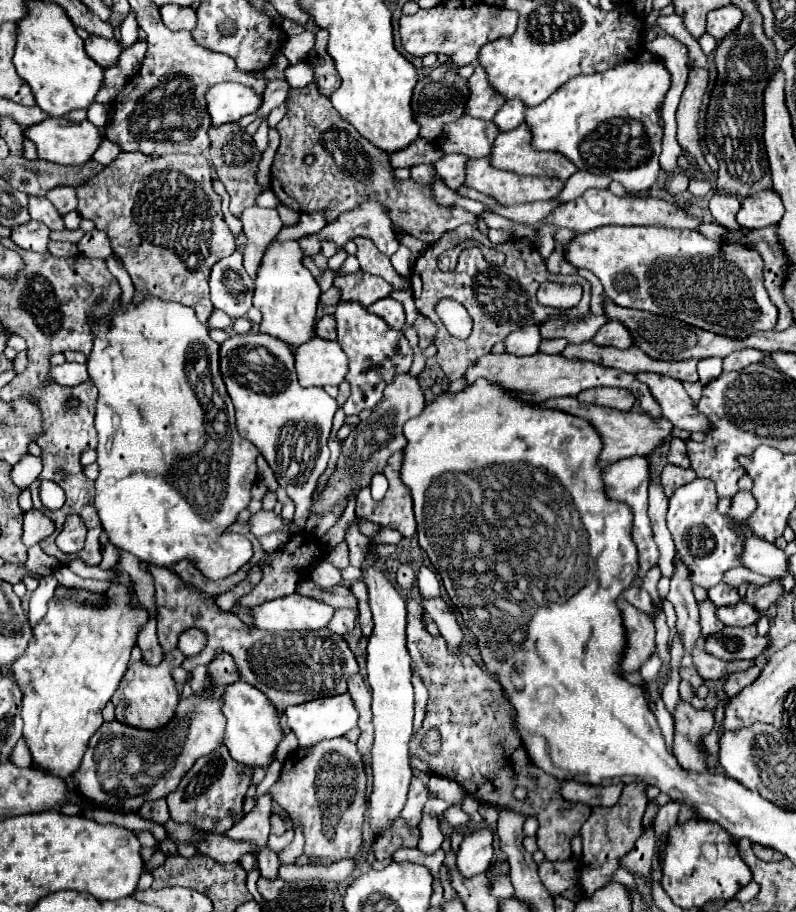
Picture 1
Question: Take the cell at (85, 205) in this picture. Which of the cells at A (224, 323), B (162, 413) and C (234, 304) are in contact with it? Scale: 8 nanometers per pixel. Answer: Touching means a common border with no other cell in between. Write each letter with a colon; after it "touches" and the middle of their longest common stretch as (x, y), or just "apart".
A: touches (209, 317)
B: touches (176, 302)
C: touches (209, 276)

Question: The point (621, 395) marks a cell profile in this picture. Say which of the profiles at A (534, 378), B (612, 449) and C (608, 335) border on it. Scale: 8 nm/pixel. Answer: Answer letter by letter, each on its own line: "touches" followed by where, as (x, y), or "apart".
A: touches (611, 387)
B: touches (603, 406)
C: apart

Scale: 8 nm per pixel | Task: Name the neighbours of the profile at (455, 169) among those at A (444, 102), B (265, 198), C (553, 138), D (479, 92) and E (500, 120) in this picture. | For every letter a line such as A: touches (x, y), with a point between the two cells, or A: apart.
A: apart
B: apart
C: apart
D: apart
E: apart

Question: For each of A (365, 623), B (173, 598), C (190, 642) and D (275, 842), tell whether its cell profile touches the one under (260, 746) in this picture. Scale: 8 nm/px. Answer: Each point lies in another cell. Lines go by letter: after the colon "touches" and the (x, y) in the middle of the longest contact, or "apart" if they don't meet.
A: apart
B: touches (262, 692)
C: apart
D: apart

